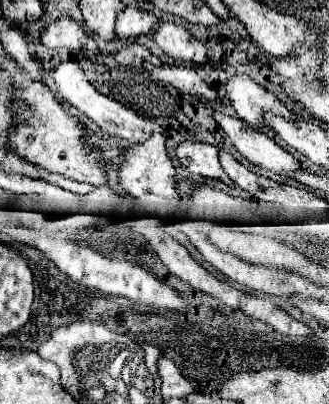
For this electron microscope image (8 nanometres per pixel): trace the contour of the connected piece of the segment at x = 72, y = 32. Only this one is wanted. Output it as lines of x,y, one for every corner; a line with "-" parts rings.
60,17
58,21
46,25
40,41
48,49
60,49
60,47
68,49
75,60
80,60
91,53
100,53
94,39
86,35
86,31
68,17

